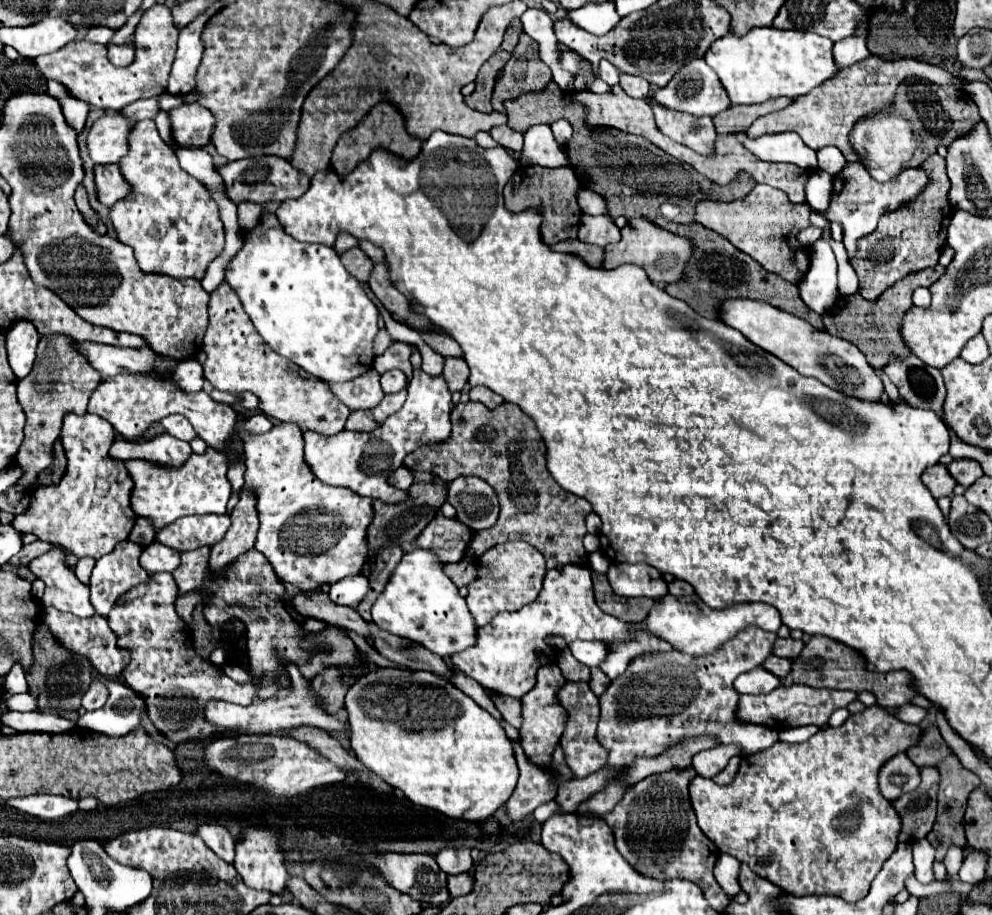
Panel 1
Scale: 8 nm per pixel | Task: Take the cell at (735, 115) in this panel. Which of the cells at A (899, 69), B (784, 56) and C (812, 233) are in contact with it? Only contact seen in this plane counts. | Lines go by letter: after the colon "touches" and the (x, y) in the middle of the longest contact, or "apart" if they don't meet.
A: touches (768, 113)
B: touches (762, 102)
C: apart

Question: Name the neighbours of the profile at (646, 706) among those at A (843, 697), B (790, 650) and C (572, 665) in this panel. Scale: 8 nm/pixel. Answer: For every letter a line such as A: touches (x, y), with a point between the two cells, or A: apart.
A: touches (750, 721)
B: touches (773, 644)
C: apart

